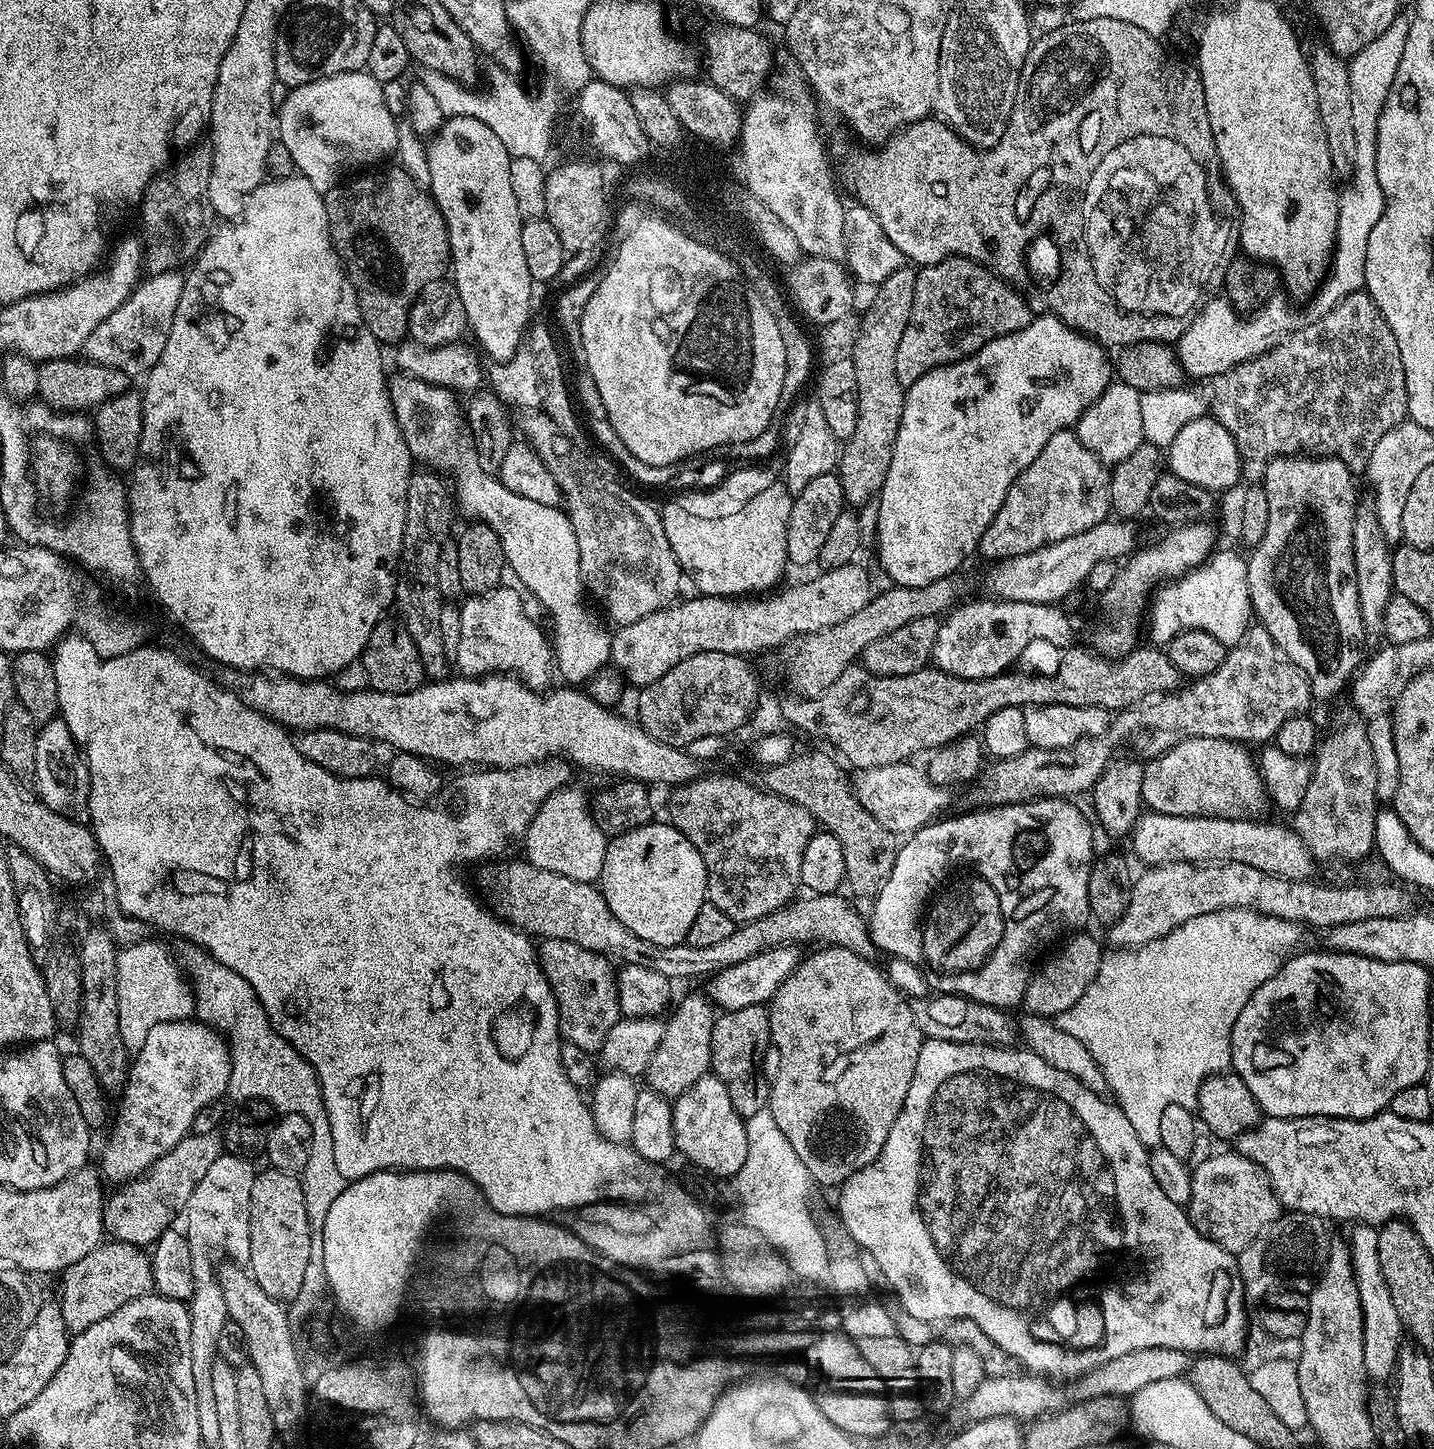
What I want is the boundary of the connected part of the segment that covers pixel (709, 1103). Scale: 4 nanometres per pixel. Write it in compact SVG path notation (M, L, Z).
M714 1075L703 1076L681 1096L675 1097L672 1105L674 1114L674 1138L677 1153L692 1163L693 1169L706 1172L713 1178L734 1178L746 1162L745 1117L734 1110L726 1086Z

